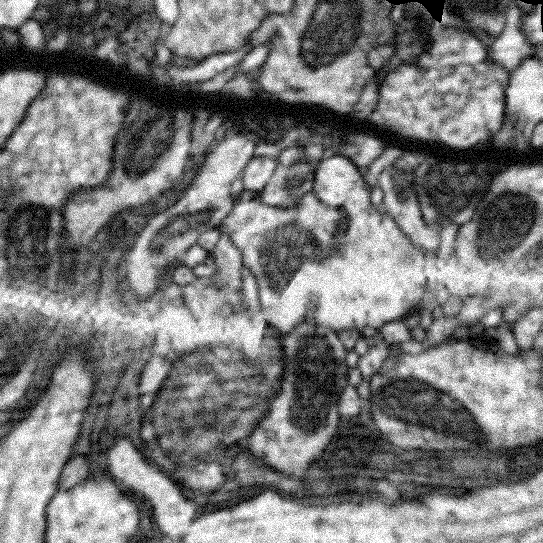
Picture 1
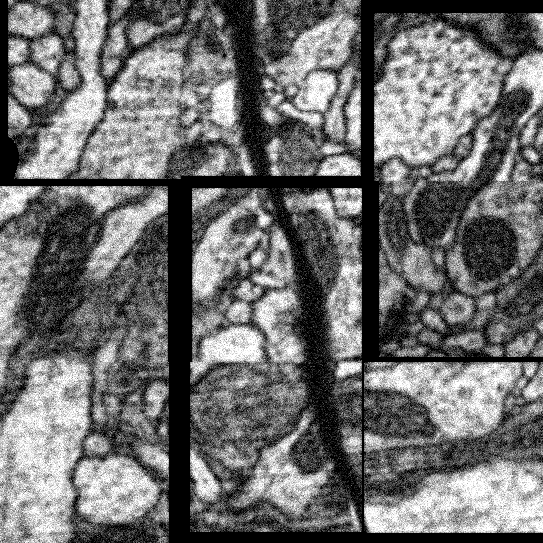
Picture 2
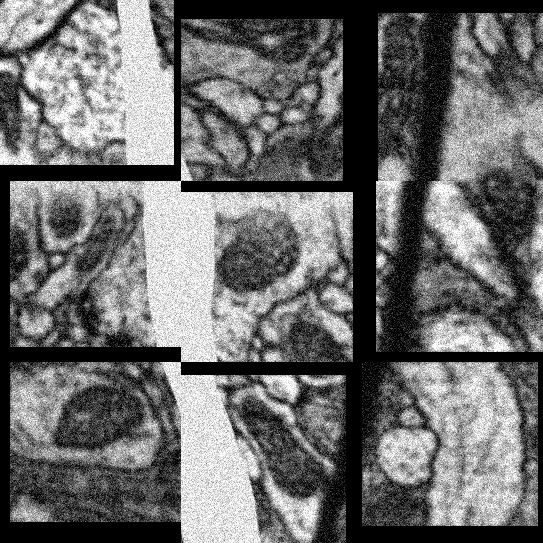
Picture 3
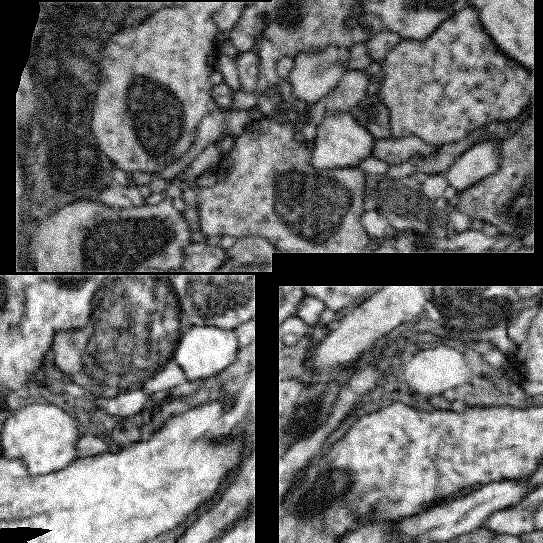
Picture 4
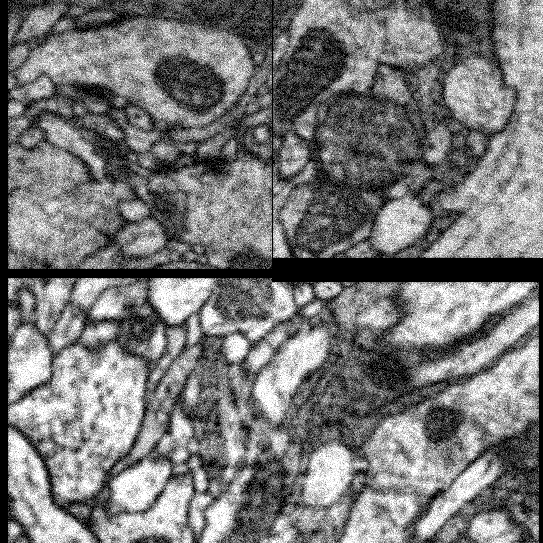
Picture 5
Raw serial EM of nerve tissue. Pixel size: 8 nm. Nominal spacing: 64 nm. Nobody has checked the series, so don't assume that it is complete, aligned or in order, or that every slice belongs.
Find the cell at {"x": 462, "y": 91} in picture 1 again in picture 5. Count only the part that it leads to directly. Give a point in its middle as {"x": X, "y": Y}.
{"x": 91, "y": 408}

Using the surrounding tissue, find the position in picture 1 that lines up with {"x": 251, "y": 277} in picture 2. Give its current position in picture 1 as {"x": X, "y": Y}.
{"x": 183, "y": 266}

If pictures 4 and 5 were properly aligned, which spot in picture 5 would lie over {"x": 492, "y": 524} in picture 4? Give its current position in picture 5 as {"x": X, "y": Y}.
{"x": 436, "y": 541}

